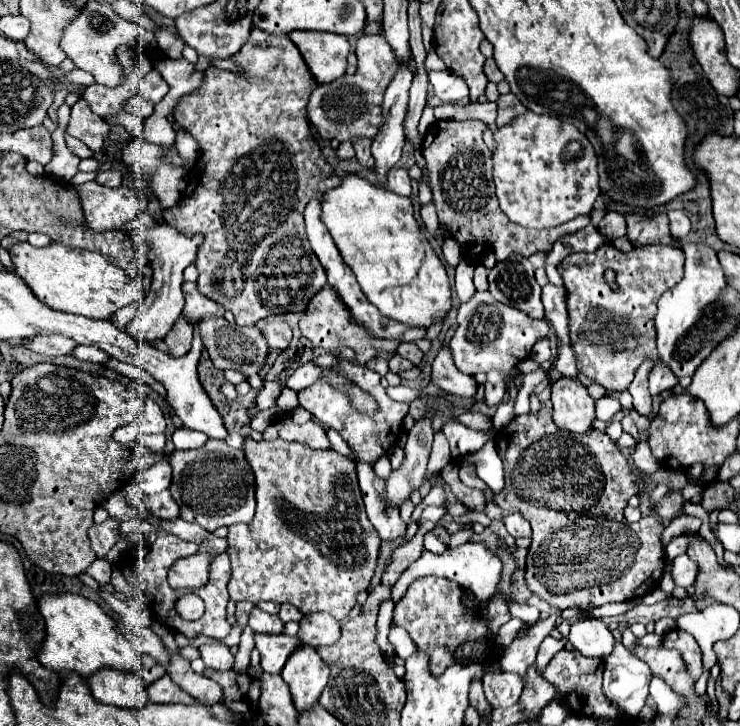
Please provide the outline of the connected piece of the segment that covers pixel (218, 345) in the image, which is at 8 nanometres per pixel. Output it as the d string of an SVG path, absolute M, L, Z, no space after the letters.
M211 317L211 319L201 321L199 329L201 329L203 345L209 351L209 357L211 357L211 361L217 369L237 369L243 375L247 375L245 379L253 389L261 389L259 371L265 365L265 357L269 355L269 349L267 349L265 337L261 335L261 331L257 327L237 327L237 325L233 325L233 329L231 329L231 325L223 317Z

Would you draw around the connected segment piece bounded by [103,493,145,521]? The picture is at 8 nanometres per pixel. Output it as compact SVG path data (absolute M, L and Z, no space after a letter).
M111 493L111 497L107 497L107 503L103 503L103 507L109 511L111 517L123 521L123 519L135 519L135 517L143 517L139 511L135 509L127 509L127 501L119 495L119 493Z

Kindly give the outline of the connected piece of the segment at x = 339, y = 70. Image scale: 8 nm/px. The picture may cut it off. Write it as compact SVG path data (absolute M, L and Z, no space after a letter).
M295 30L289 33L301 51L313 79L327 85L345 75L347 55L351 51L347 37L337 33Z

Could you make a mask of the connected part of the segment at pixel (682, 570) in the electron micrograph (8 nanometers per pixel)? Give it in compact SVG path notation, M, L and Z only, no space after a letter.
M683 553L683 555L673 559L673 571L671 573L673 573L675 585L691 587L695 583L699 567L697 567L695 561L691 561L691 557L687 557L687 553Z

